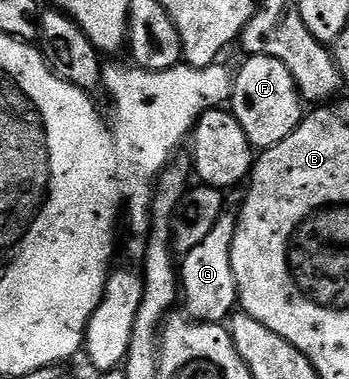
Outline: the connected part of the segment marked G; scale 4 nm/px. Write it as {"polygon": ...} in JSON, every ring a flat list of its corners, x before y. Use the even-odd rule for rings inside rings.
{"polygon":[[231,192,226,195,223,211,217,218,217,222,209,231,209,236,201,241,191,251,184,253,181,258,181,302,184,302,186,313,197,322,214,322,223,324,230,319,236,309,239,300,239,289,233,276,233,260,231,259,231,249,233,248,233,236,237,232,237,220,243,207,243,194]]}

